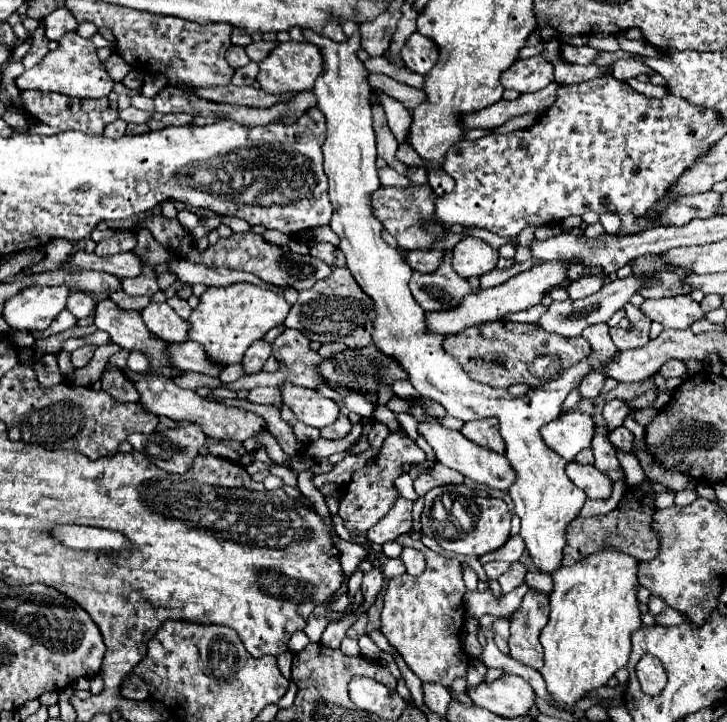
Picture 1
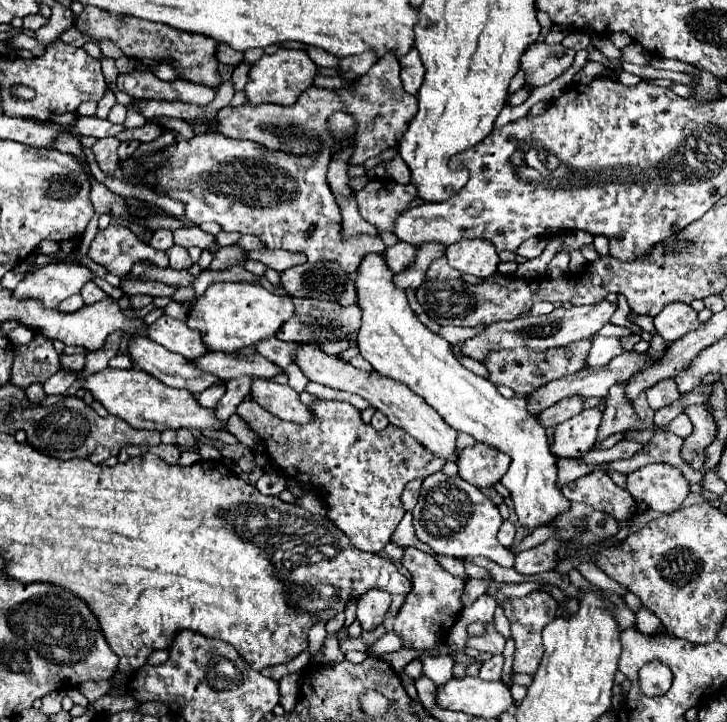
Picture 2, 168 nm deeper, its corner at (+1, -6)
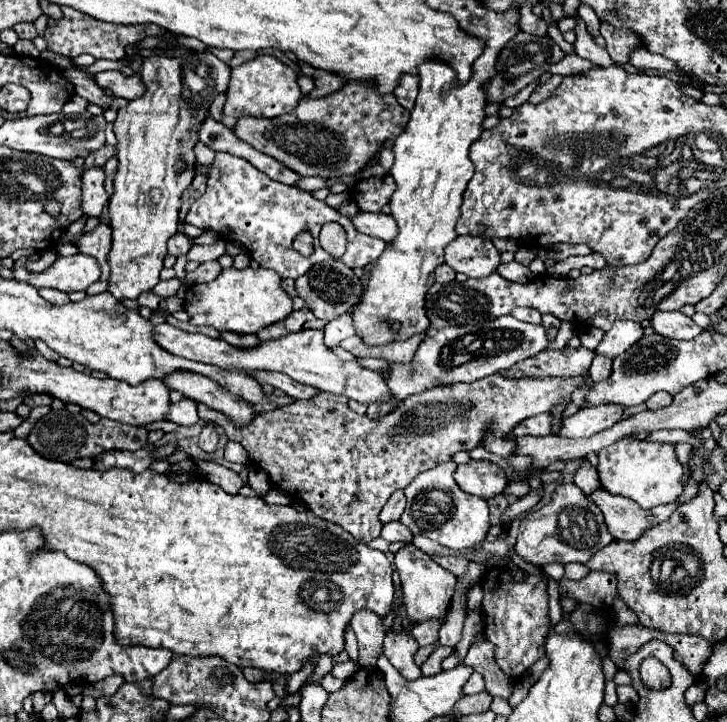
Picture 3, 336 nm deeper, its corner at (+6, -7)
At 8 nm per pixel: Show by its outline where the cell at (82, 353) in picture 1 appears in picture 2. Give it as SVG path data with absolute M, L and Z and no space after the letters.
M59 369L55 375L51 375L47 381L45 381L45 393L47 395L57 395L57 393L65 393L71 383L77 379L77 371L65 371L65 369Z

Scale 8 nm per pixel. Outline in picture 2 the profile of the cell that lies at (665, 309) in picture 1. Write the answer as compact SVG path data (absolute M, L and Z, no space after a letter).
M669 303L661 309L659 315L655 315L655 329L669 343L677 341L679 337L697 327L699 327L697 311L685 303Z

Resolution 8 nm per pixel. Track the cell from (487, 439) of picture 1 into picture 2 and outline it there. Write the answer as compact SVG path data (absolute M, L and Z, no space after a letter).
M477 441L475 445L461 451L457 465L461 479L481 489L501 481L501 477L509 469L509 455Z

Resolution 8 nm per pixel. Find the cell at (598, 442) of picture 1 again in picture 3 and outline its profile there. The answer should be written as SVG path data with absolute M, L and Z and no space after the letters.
M594 356L592 368L590 368L590 378L592 380L604 380L608 378L612 372L612 360L608 356Z

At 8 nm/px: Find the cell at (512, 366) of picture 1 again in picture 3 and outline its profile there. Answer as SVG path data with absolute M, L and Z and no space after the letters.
M564 346L562 350L548 350L540 352L538 356L532 356L530 360L522 360L510 370L502 372L502 376L520 378L520 376L532 376L532 378L546 378L546 376L586 376L592 364L594 352L588 348L570 348Z

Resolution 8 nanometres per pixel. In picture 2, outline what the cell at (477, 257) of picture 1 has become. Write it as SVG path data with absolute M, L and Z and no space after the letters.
M463 239L447 247L445 257L449 265L459 273L475 275L481 279L493 277L497 273L499 257L495 247L487 239Z

